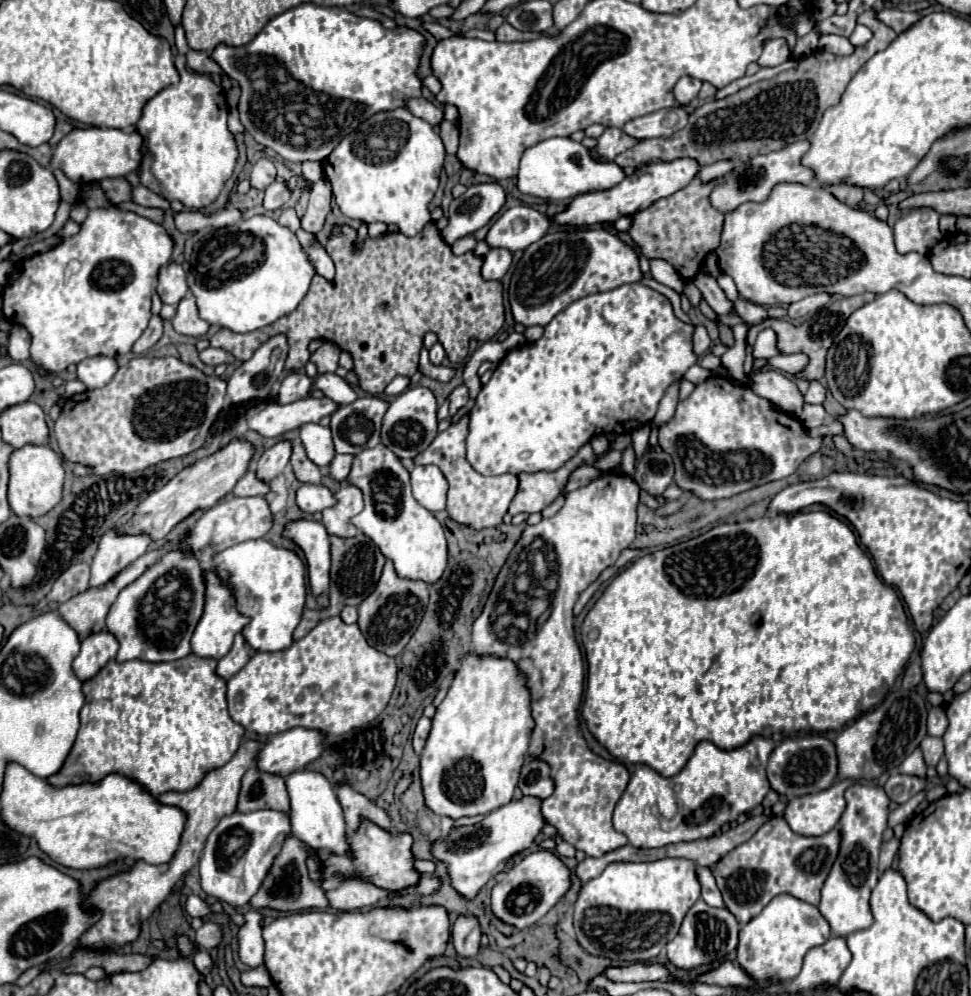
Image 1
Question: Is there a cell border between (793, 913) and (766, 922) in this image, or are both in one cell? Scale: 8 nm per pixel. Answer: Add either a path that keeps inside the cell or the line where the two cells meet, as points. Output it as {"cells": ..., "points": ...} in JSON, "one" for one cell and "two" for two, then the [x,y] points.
{"cells":"one","points":[[781,915]]}

